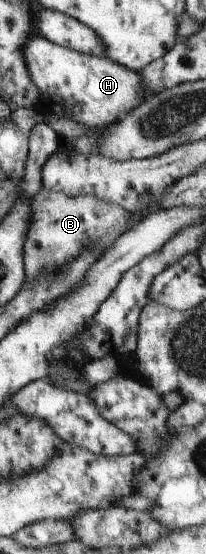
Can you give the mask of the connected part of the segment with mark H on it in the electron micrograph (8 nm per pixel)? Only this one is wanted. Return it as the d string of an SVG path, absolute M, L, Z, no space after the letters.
M29 35L22 51L30 79L39 93L35 107L39 112L71 117L85 126L102 128L145 99L140 72L133 72L110 58L78 53L34 35Z

